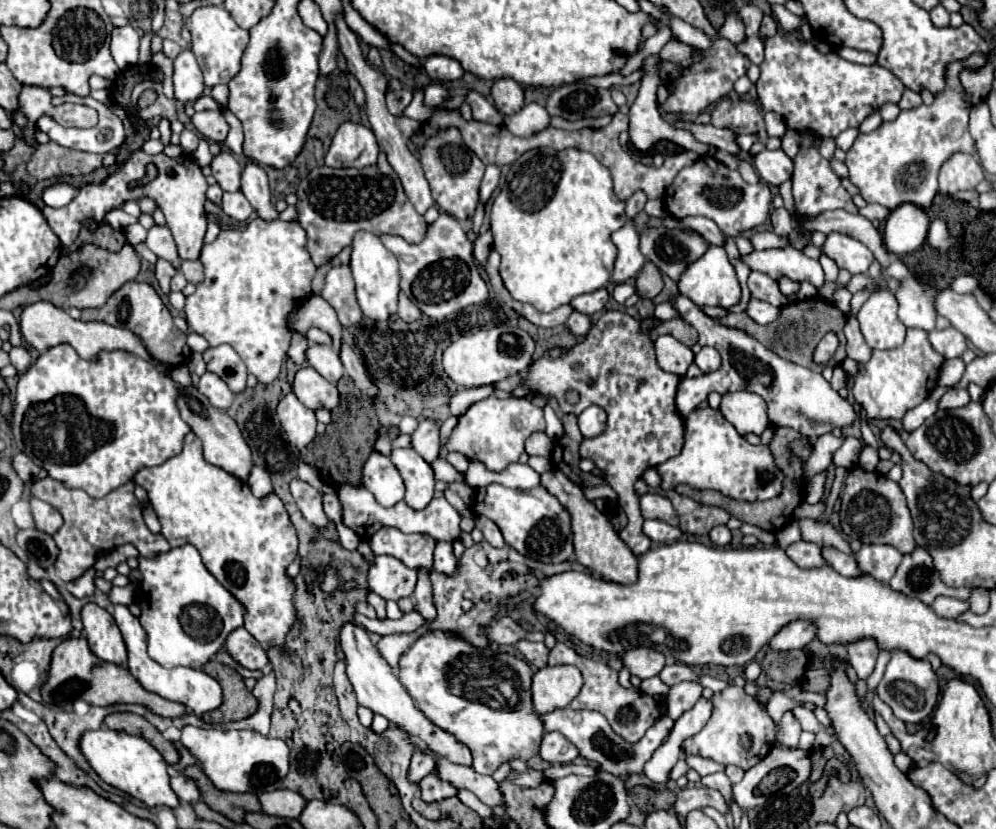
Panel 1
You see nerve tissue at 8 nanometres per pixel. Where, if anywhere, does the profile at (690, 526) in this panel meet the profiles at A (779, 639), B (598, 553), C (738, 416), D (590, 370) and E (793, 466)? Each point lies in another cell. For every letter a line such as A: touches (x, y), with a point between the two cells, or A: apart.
A: apart
B: apart
C: apart
D: touches (634, 488)
E: touches (702, 502)

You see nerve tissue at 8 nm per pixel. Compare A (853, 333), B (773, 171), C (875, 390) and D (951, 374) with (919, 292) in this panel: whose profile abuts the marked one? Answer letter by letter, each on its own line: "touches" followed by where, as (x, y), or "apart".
A: apart
B: apart
C: touches (918, 327)
D: apart

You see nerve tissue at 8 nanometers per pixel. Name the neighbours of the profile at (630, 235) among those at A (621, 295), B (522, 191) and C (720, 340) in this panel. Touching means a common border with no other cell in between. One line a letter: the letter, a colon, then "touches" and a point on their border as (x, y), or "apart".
A: touches (622, 282)
B: touches (616, 249)
C: apart

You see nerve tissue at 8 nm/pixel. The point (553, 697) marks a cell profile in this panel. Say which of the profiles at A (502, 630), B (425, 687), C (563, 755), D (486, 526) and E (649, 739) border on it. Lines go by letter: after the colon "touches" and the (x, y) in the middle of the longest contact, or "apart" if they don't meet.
A: apart
B: touches (530, 689)
C: apart
D: apart
E: touches (554, 710)

